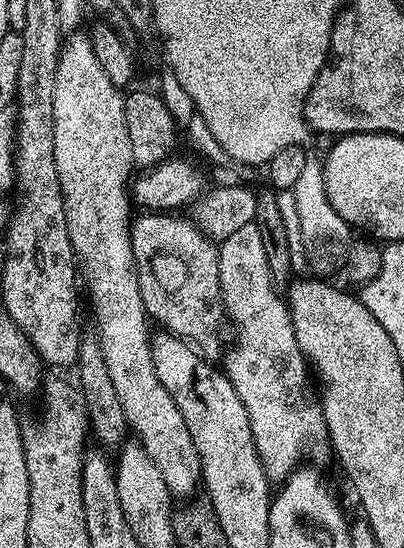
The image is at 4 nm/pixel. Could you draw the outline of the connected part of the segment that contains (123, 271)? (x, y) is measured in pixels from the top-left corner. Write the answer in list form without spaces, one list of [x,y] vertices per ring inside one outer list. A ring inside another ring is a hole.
[[[72,33],[65,38],[63,47],[60,48],[60,60],[58,61],[58,73],[54,77],[54,101],[52,102],[52,128],[54,129],[54,165],[58,173],[58,181],[62,189],[62,198],[64,198],[64,208],[66,209],[66,225],[70,229],[70,241],[74,253],[78,256],[79,266],[82,268],[82,275],[88,281],[88,291],[92,297],[92,311],[96,314],[96,327],[102,355],[106,361],[106,369],[110,369],[110,379],[114,381],[114,389],[118,392],[118,401],[122,401],[122,409],[126,413],[126,421],[128,422],[131,434],[138,440],[140,446],[146,449],[146,453],[162,473],[162,479],[166,481],[166,485],[171,489],[173,496],[188,495],[184,497],[192,497],[197,494],[198,488],[201,486],[200,477],[200,458],[198,457],[198,449],[194,449],[194,441],[190,437],[190,429],[186,429],[186,421],[182,421],[182,413],[178,413],[178,405],[174,405],[174,397],[170,397],[170,393],[166,393],[166,385],[162,385],[162,381],[158,381],[158,373],[154,369],[154,361],[152,360],[152,339],[148,335],[148,323],[150,324],[150,316],[148,310],[144,308],[142,301],[142,293],[138,285],[138,273],[136,272],[136,262],[134,261],[134,249],[132,248],[132,224],[134,222],[134,203],[130,198],[130,180],[134,175],[134,164],[132,154],[130,153],[130,133],[126,133],[126,113],[124,112],[124,95],[121,88],[114,85],[114,81],[110,81],[110,77],[106,77],[106,73],[102,70],[101,63],[94,53],[94,45],[92,44],[91,34]]]

